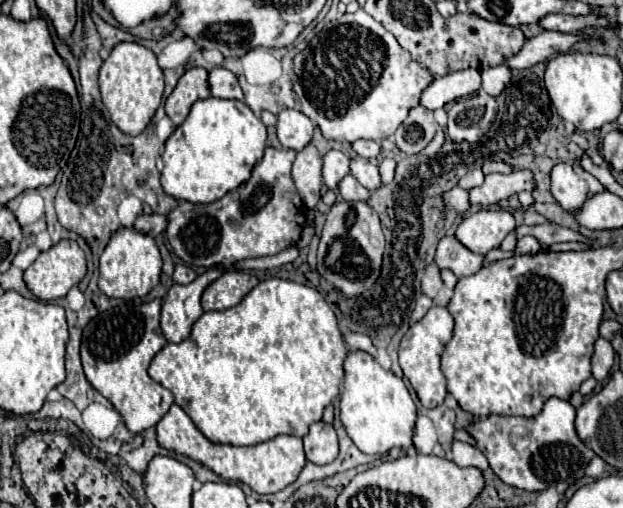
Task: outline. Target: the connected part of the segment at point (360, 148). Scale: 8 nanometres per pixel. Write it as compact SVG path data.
M354 141L352 143L352 149L360 155L360 157L364 157L364 159L370 159L370 161L374 161L378 155L380 155L380 143L378 141Z

